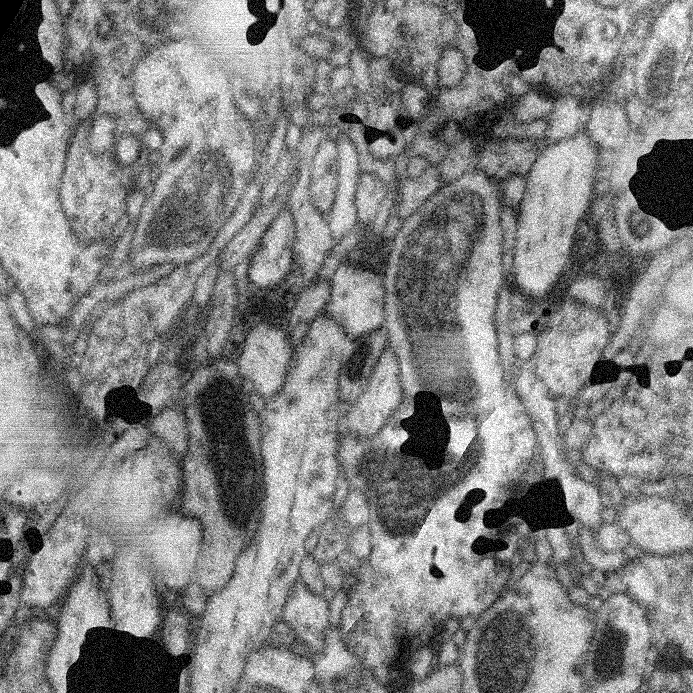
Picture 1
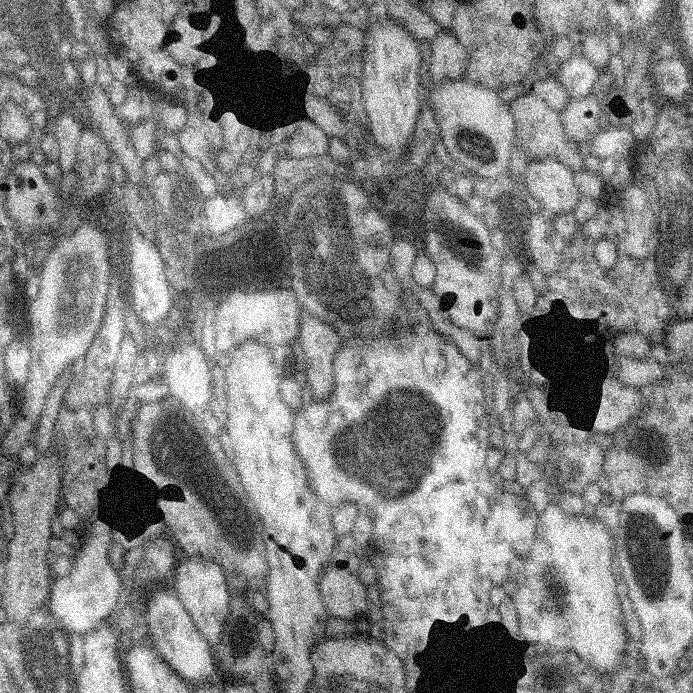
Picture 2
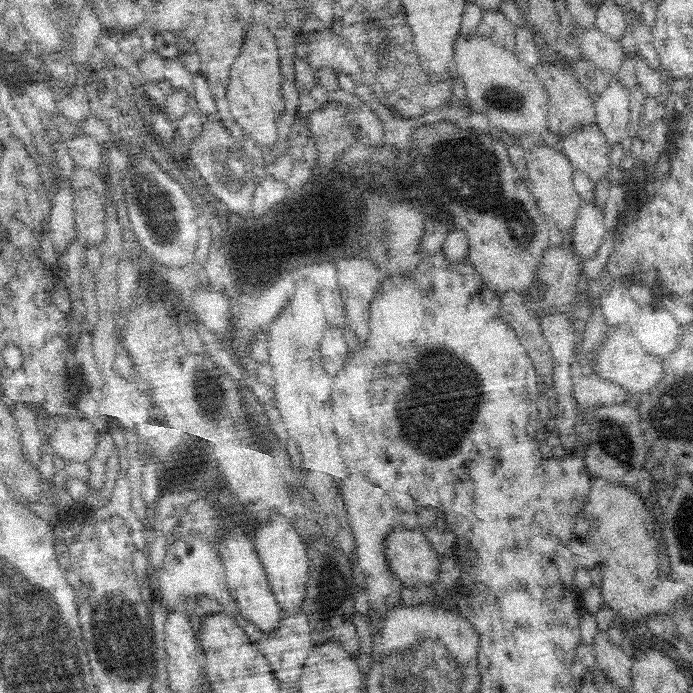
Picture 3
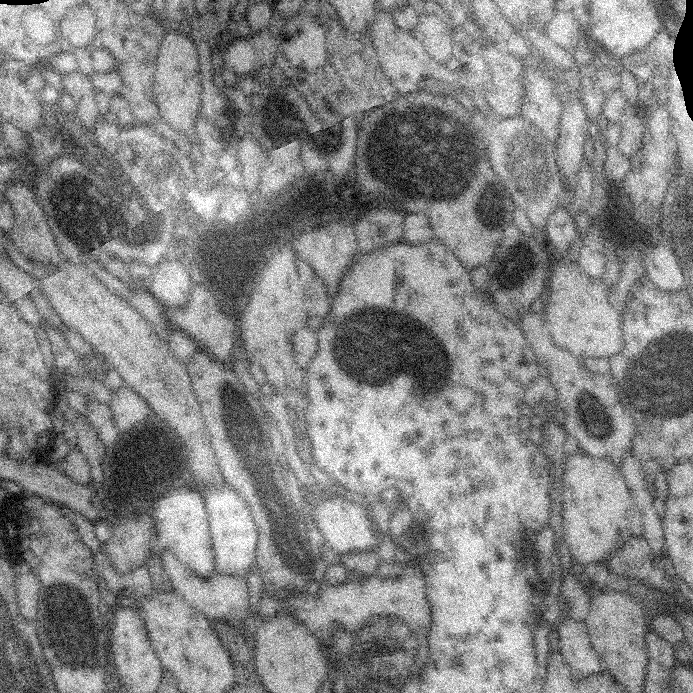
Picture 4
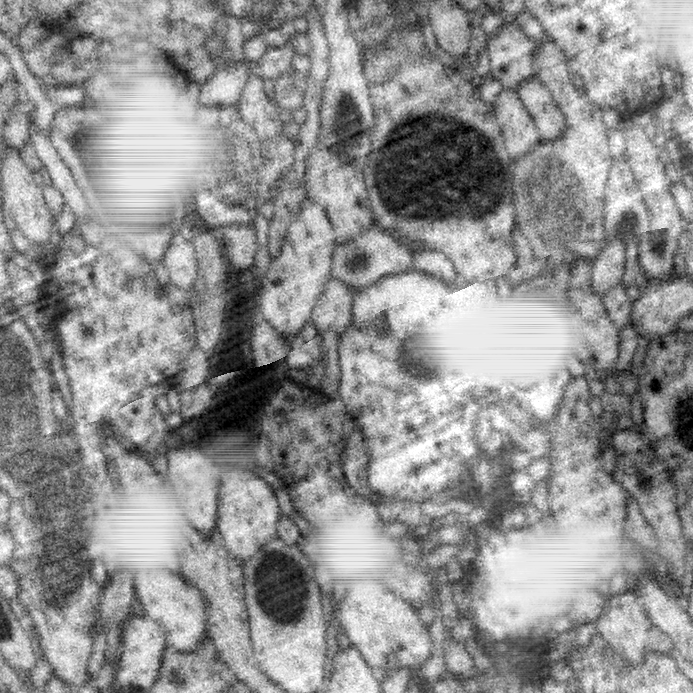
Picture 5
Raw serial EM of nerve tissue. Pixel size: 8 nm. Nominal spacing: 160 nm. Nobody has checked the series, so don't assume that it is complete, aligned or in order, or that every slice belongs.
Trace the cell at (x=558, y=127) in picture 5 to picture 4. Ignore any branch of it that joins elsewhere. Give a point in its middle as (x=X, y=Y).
(x=542, y=107)

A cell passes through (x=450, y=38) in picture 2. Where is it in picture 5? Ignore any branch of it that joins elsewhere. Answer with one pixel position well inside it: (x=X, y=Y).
(x=511, y=53)

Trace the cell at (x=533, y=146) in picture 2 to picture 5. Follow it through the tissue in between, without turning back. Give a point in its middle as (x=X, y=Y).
(x=519, y=131)

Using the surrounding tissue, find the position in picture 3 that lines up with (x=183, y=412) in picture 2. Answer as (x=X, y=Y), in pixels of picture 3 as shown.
(x=234, y=384)

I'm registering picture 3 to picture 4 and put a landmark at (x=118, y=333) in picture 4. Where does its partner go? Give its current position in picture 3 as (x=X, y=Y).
(x=136, y=329)

